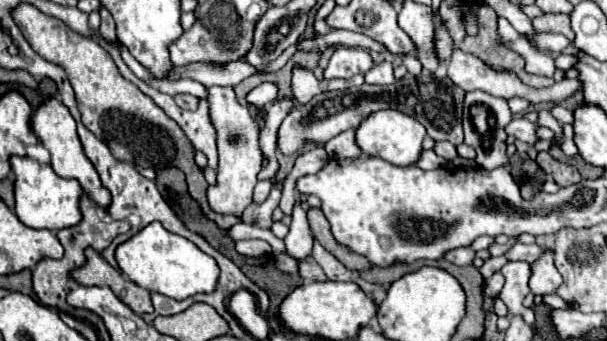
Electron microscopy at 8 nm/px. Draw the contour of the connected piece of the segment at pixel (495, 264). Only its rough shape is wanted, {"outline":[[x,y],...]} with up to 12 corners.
{"outline":[[504,256],[484,260],[480,274],[490,278],[508,260]]}

